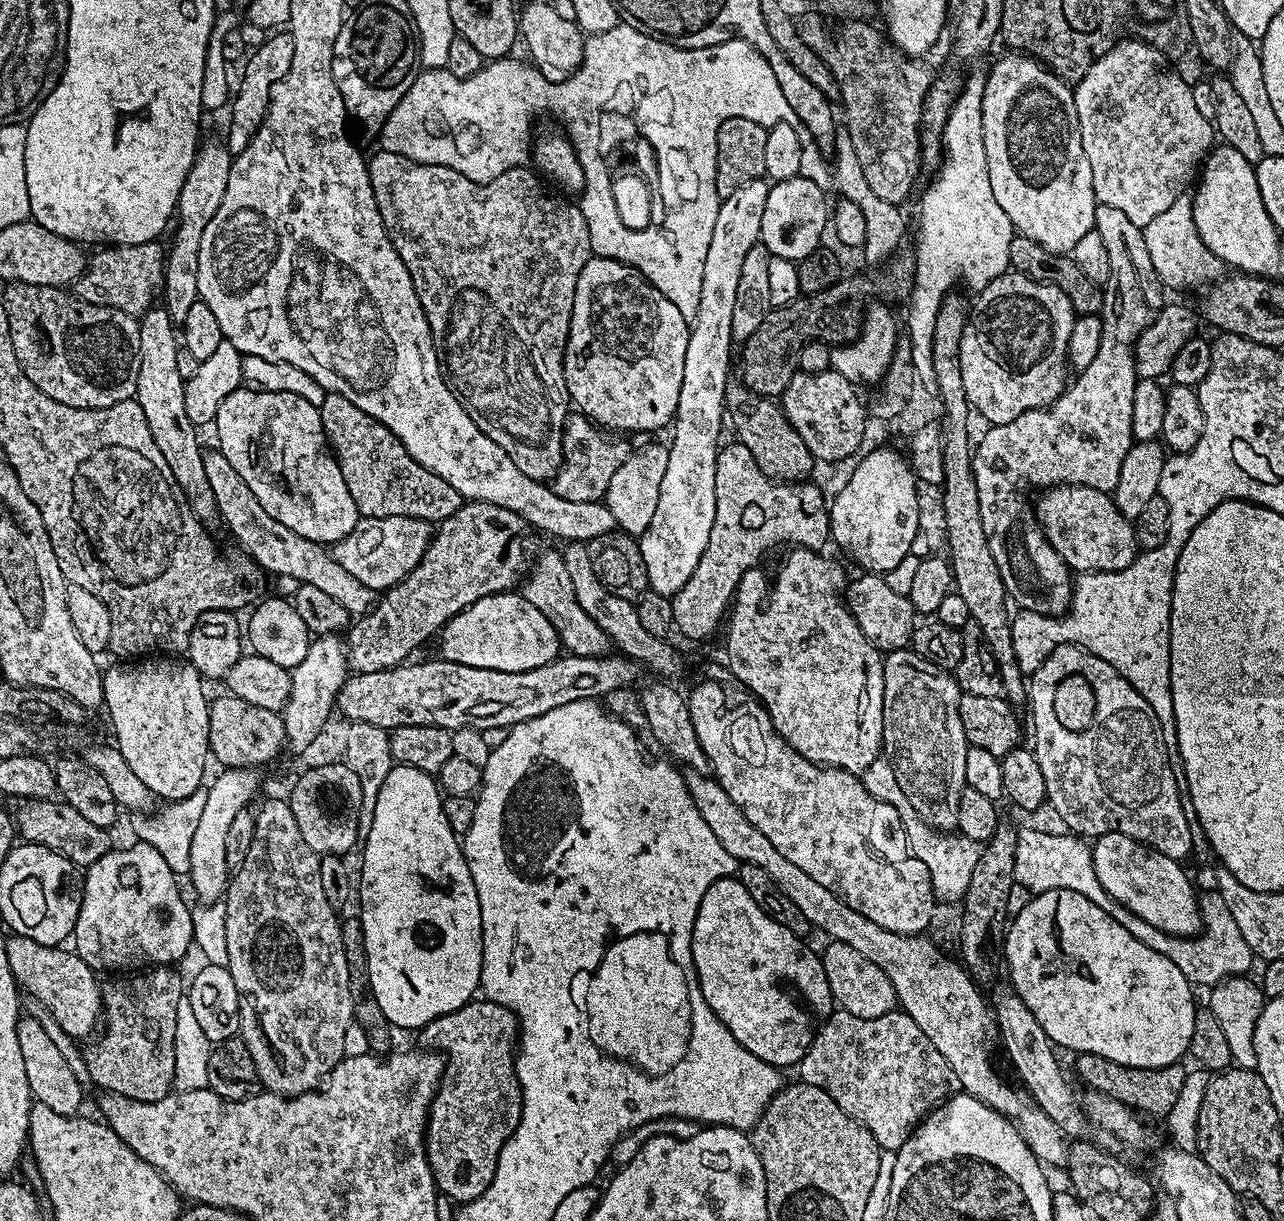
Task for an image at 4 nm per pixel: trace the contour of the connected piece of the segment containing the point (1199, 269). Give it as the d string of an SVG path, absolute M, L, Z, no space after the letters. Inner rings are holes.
M1184 193L1170 209L1158 214L1153 221L1143 225L1143 241L1154 263L1155 272L1167 289L1180 290L1188 286L1205 287L1223 277L1226 266L1202 242L1193 218L1193 202L1189 193Z

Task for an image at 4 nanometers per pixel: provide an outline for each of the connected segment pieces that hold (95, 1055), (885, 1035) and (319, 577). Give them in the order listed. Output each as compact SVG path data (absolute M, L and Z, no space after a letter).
M152 966L141 976L132 976L129 980L112 980L109 984L105 983L102 988L102 1032L104 1028L104 1036L97 1035L89 1048L83 1049L84 1061L86 1062L86 1070L88 1071L88 1080L96 1083L98 1087L104 1088L105 1093L113 1096L121 1096L122 1098L130 1098L138 1102L158 1102L162 1098L166 1098L174 1088L174 1026L178 1026L178 1002L185 999L186 996L186 980L176 973L177 969L172 966Z
M836 1010L821 1024L800 1060L799 1079L826 1090L847 1116L874 1134L881 1150L902 1147L932 1109L961 1091L950 1062L934 1050L934 1042L903 1010L878 1018L858 1018Z
M205 451L204 465L206 479L210 481L210 490L214 490L214 502L219 519L221 521L224 519L224 524L232 531L233 538L248 551L245 553L265 573L272 572L273 577L289 576L300 585L318 586L318 590L323 590L325 594L330 594L330 598L342 602L348 613L356 618L373 608L372 589L362 586L362 582L358 582L358 578L354 578L352 574L346 574L346 570L338 566L338 562L325 545L316 544L310 538L302 538L302 534L294 534L294 530L270 518L270 514L262 510L262 502L254 498L254 490L250 490L250 486L242 482L238 470L230 466L230 461L220 451Z

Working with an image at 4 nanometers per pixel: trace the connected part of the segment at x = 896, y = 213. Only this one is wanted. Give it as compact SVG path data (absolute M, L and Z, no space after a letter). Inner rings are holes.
M837 131L834 137L834 149L836 148L836 157L832 160L832 168L824 161L824 156L815 143L805 143L802 150L802 166L800 167L800 176L807 180L814 181L819 188L825 190L834 187L840 191L839 195L845 200L854 202L858 210L862 210L862 218L866 218L866 242L862 249L862 255L872 264L883 265L897 251L896 244L888 240L889 232L896 232L900 228L900 223L904 218L900 214L901 209L890 202L882 202L874 190L866 183L866 174L862 174L862 166L858 162L858 154L854 154L854 142L850 142L847 131Z

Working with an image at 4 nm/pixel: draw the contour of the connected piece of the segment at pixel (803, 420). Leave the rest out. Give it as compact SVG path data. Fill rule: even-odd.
M798 370L794 378L790 378L790 386L786 386L782 397L782 407L786 418L790 418L790 426L794 426L802 442L806 442L813 461L844 460L847 456L855 457L865 447L866 404L860 401L856 388L853 381L831 370L824 373Z

